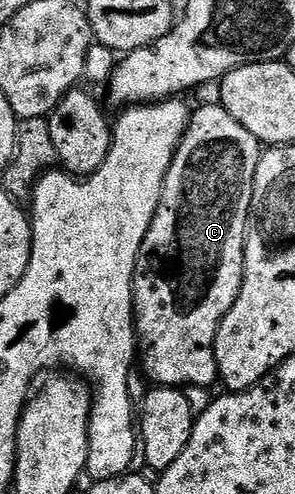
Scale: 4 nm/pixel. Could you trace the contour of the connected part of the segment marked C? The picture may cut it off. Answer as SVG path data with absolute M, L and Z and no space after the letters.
M220 103L205 104L201 109L194 111L189 117L189 125L177 147L175 158L167 170L167 178L163 182L163 194L159 198L159 206L155 210L155 218L147 230L147 238L143 238L143 246L139 250L139 258L133 275L133 326L137 329L137 351L139 353L139 368L145 371L145 376L153 386L163 388L209 388L218 383L217 359L213 353L213 343L217 337L219 326L223 318L235 306L239 298L239 290L243 286L245 273L245 231L249 229L249 211L253 197L253 183L255 170L261 161L263 145L260 140L251 134L251 130L243 130L231 114L221 107Z

